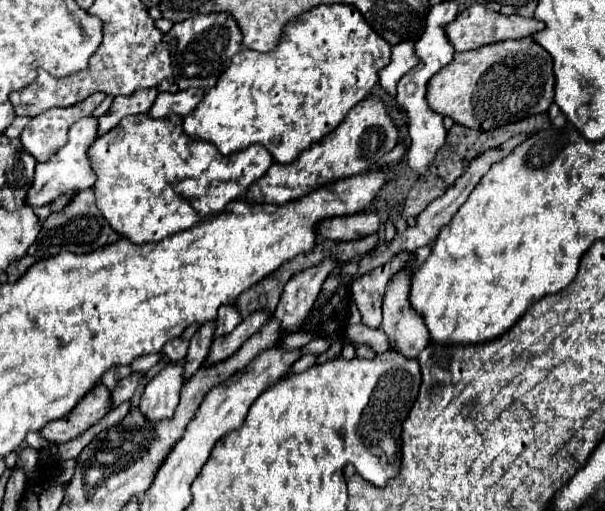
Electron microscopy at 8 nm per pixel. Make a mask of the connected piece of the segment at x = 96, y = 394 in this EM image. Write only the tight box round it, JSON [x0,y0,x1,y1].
[42,384,112,444]

